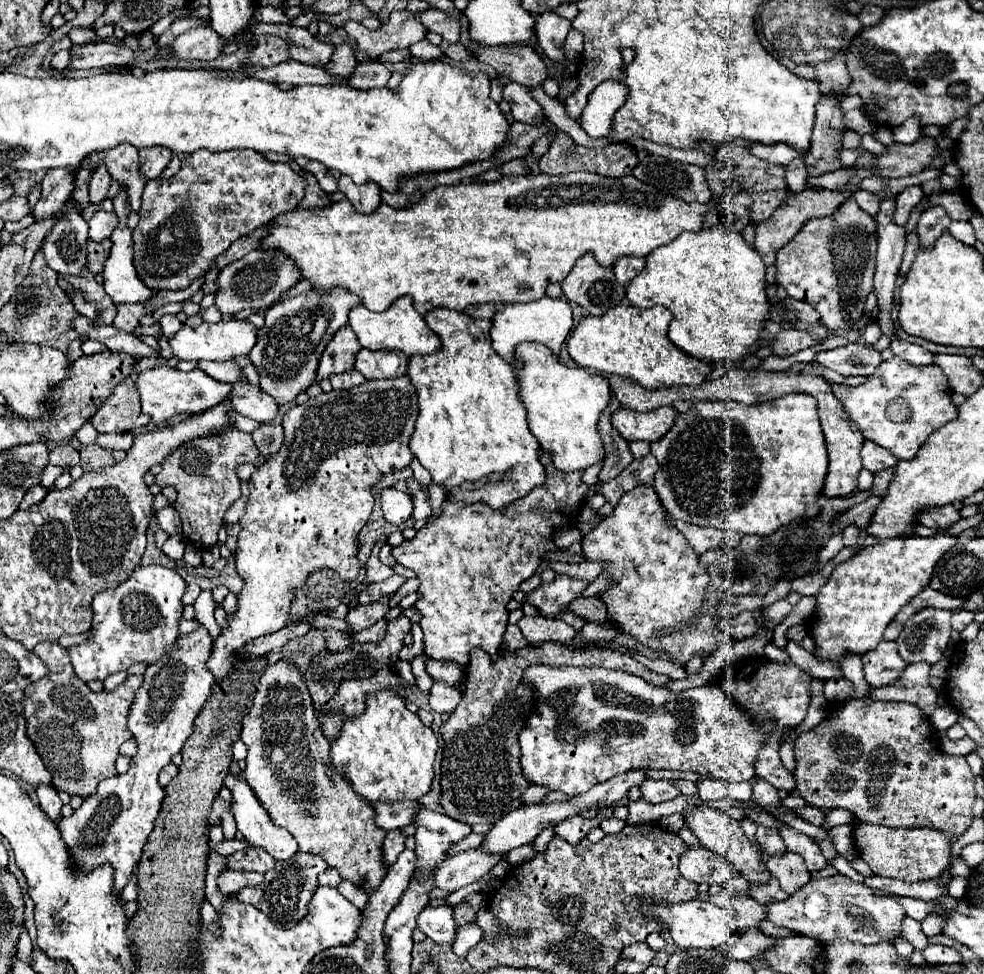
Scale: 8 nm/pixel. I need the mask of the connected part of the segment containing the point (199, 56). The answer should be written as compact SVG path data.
M198 26L190 32L180 34L174 44L174 56L186 60L214 60L222 54L222 48L228 42L222 40L210 26Z

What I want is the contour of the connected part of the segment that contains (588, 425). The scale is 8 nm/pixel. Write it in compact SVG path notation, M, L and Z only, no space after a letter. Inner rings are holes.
M524 342L516 348L516 356L524 362L516 378L520 382L520 398L528 408L530 432L538 438L542 452L552 456L552 464L560 472L584 472L604 462L606 450L598 432L598 420L612 400L610 384L598 374L590 374L578 366L560 364L546 346Z

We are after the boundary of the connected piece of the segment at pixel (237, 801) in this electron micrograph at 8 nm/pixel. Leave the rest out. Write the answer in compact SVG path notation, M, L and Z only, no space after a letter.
M232 774L226 776L224 784L232 790L232 812L234 812L234 818L236 818L236 824L238 824L238 830L246 836L246 840L262 850L266 850L274 860L290 860L296 852L298 852L298 844L296 840L292 840L290 832L284 830L284 828L278 828L272 824L272 820L268 818L268 812L262 808L262 804L256 800L252 788L246 784L246 780L240 780Z

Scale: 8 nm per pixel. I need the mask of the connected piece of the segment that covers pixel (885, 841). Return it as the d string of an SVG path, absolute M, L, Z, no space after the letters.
M854 824L854 846L870 870L884 878L898 878L904 882L924 882L938 878L950 864L952 838L932 828L884 828L872 824Z

